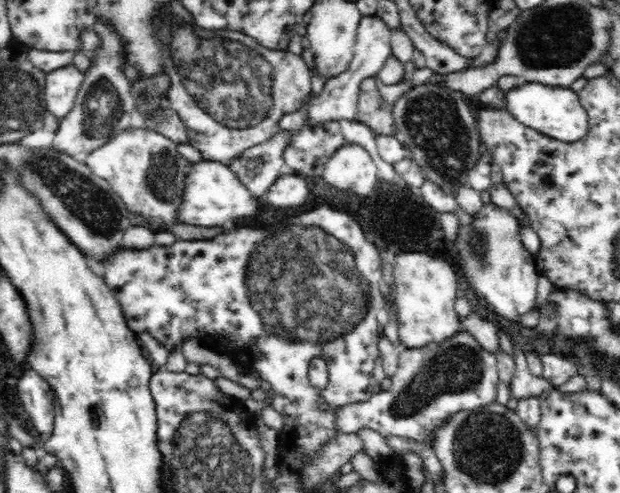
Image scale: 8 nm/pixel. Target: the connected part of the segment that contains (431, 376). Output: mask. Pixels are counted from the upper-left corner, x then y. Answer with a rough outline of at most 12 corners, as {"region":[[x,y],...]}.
{"region":[[462,330],[402,348],[386,393],[332,408],[340,433],[432,446],[496,399],[496,356]]}

